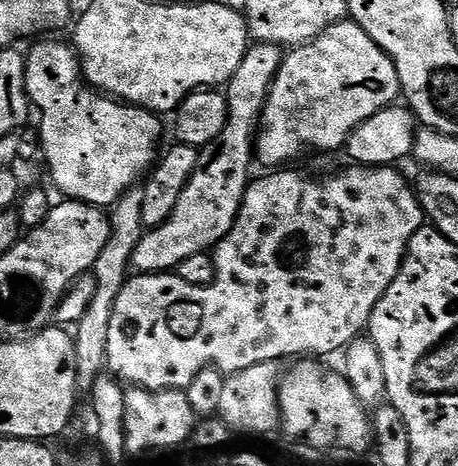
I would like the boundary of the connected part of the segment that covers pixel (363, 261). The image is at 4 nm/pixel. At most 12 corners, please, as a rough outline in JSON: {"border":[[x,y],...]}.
{"border":[[396,167],[252,181],[212,284],[133,274],[107,368],[189,390],[366,331],[426,223]]}

